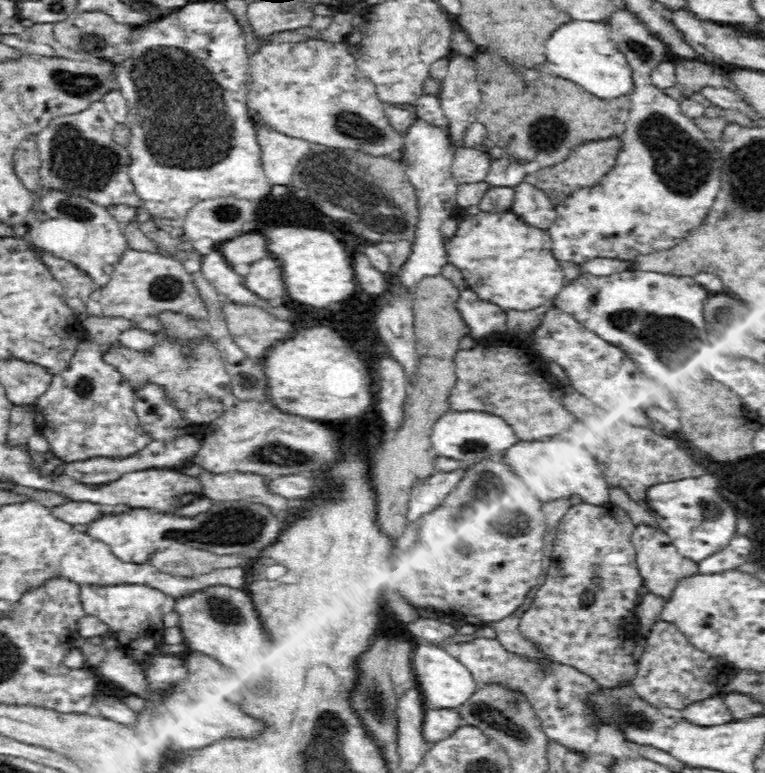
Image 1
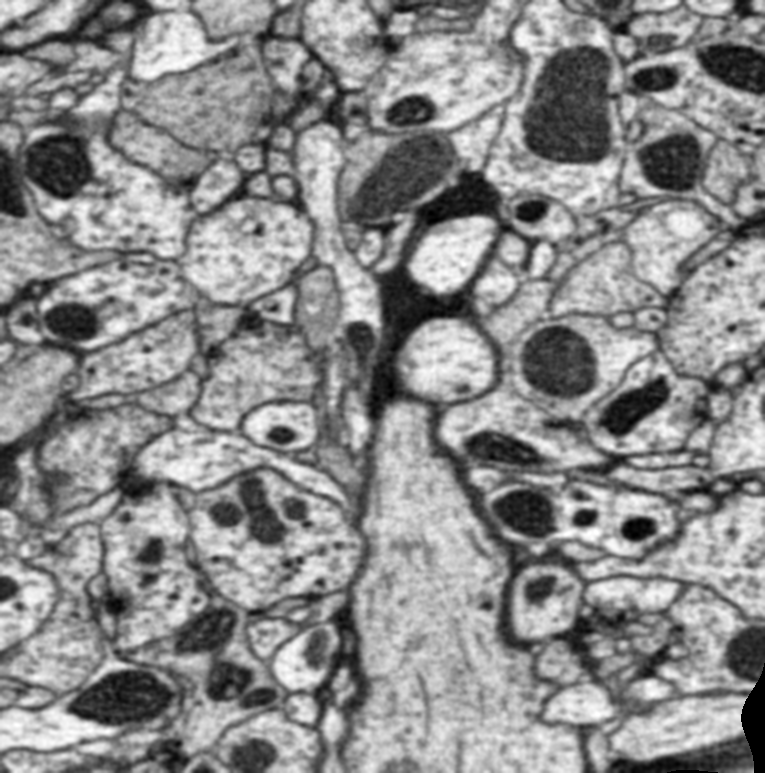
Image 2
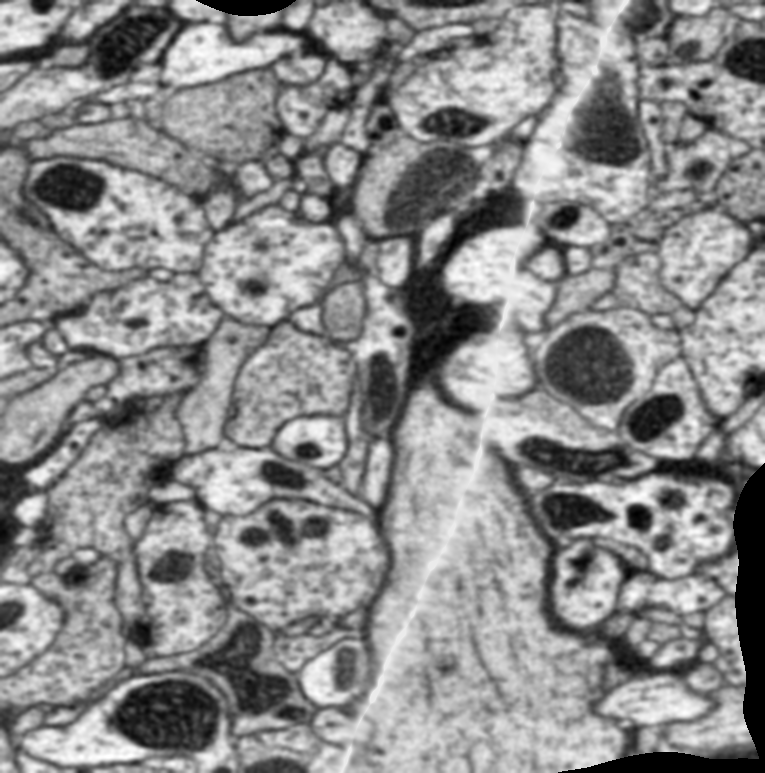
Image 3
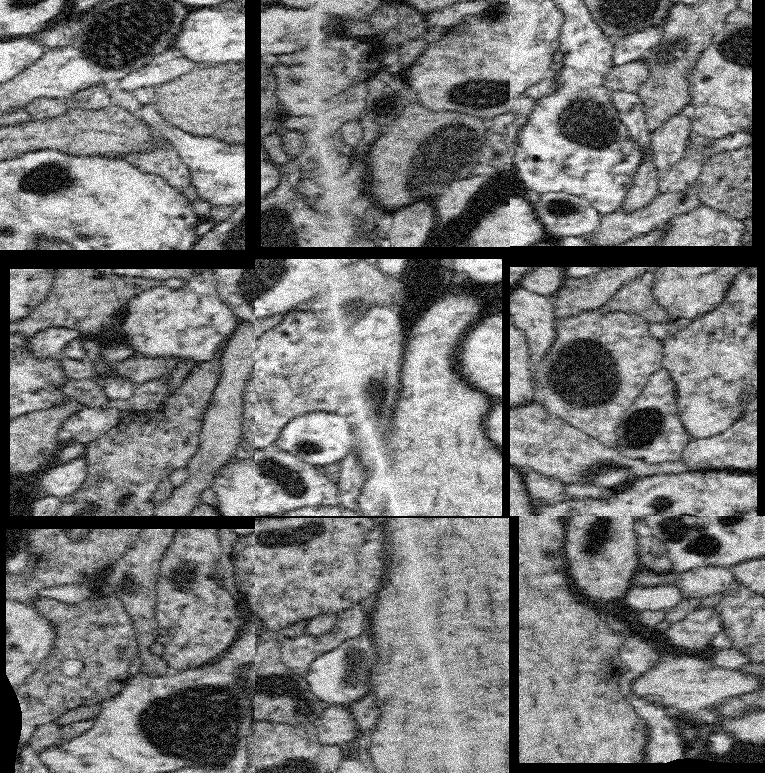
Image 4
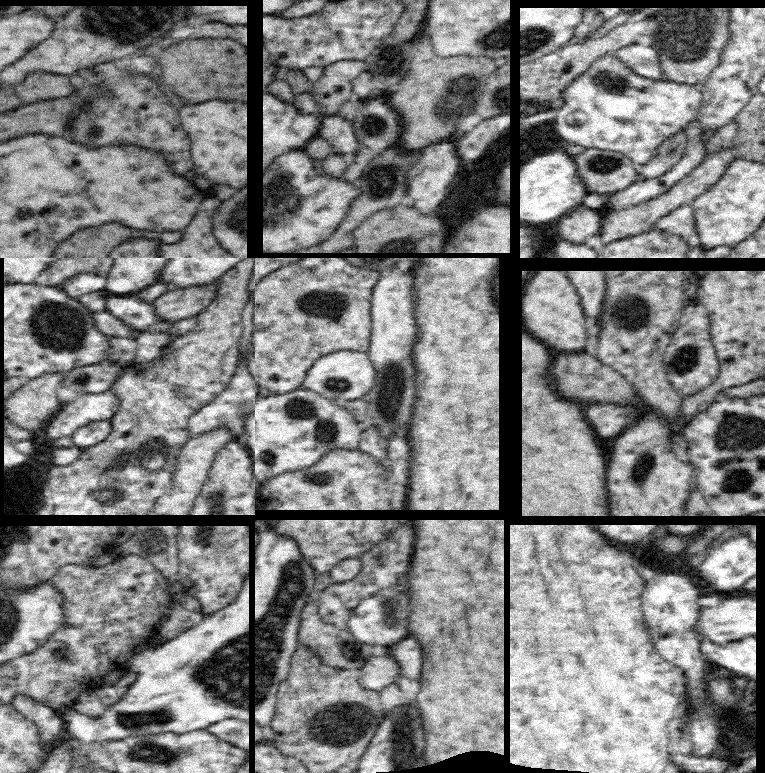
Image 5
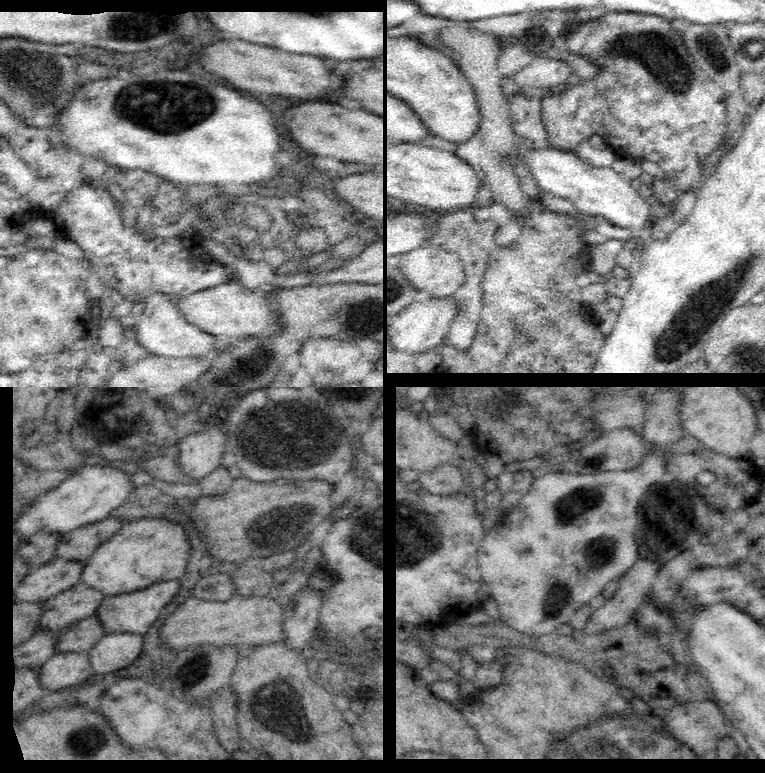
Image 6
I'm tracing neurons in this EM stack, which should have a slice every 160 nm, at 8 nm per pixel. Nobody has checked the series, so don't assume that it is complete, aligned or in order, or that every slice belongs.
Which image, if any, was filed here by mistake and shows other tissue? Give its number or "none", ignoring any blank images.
6

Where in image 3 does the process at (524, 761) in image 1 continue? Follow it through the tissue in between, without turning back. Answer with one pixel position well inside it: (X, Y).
(241, 663)

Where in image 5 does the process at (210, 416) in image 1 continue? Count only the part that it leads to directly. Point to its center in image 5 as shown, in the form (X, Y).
(649, 282)

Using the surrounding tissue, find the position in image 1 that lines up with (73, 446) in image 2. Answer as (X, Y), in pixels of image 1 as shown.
(662, 461)

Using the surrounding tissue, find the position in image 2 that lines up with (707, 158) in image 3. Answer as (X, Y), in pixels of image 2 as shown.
(682, 154)

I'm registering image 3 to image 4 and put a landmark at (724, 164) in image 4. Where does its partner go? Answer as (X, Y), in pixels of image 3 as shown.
(740, 174)

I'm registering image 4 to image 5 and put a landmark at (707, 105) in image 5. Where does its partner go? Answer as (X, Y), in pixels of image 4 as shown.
(681, 157)

